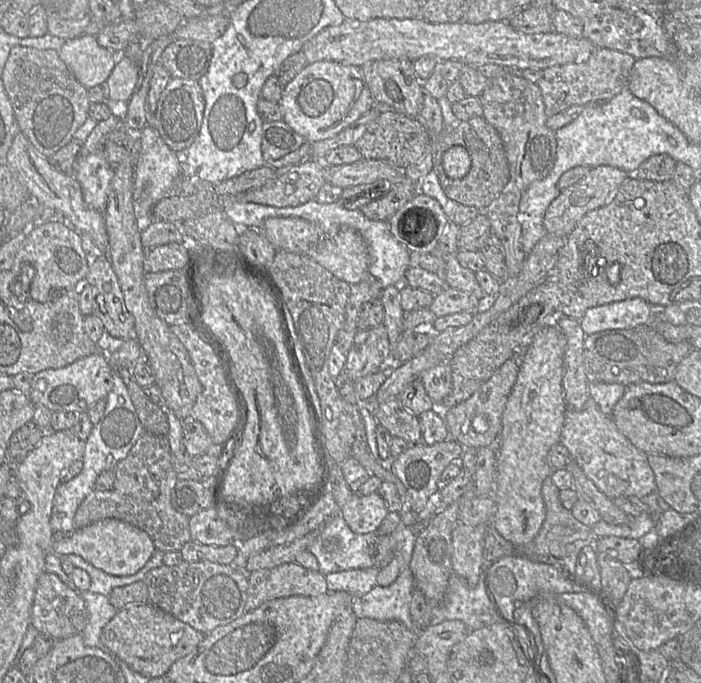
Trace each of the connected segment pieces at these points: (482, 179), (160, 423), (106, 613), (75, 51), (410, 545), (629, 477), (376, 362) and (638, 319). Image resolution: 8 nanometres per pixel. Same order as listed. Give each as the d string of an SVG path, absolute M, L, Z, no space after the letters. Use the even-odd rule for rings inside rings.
M484 117L458 122L434 139L433 170L437 173L445 194L458 204L484 211L503 191L510 179L509 164L503 140L498 131ZM452 146L464 147L471 157L471 169L461 179L450 178L443 166L444 154Z
M112 365L112 369L119 373L127 386L136 414L146 432L158 436L168 433L168 419L164 411L153 403L144 393L143 388L137 383L133 367Z
M80 591L88 612L88 622L82 631L85 645L110 652L101 642L100 635L104 626L116 615L118 610L110 603L109 598L100 593Z
M92 35L66 40L58 53L74 77L86 89L105 85L115 66L114 53L100 46Z
M412 532L405 533L405 539L397 543L397 552L395 556L401 557L401 571L396 580L389 586L382 587L376 585L371 591L356 599L355 614L357 618L367 617L376 620L395 620L403 624L406 628L415 632L418 638L419 629L412 620L410 614L410 603L414 589L414 579L410 569L410 560L414 549L416 537Z
M592 402L582 410L567 408L560 442L568 449L585 475L609 499L636 496L639 499L656 490L655 476L647 455L636 448L606 415Z
M384 324L373 329L358 330L347 352L345 372L352 382L388 368L392 363L392 347Z
M641 298L613 302L588 309L580 319L585 335L605 330L630 329L647 325L653 319L654 308Z

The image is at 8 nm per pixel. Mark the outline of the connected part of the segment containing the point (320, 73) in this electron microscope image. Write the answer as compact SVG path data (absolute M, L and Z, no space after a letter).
M318 61L308 64L284 87L279 104L282 119L312 143L334 137L373 109L376 101L361 67Z

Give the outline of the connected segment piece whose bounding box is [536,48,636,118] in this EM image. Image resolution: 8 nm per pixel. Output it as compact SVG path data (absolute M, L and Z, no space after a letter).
M597 48L585 62L568 63L544 69L541 78L536 84L542 94L546 116L549 118L572 106L585 106L612 99L628 87L631 69L635 60L636 59L633 56L624 52L608 48Z

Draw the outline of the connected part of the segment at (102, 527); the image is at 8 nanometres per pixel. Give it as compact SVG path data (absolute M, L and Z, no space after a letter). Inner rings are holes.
M102 519L75 529L67 540L53 542L51 551L59 556L76 554L94 567L113 576L130 576L140 571L155 552L150 536L119 519Z

